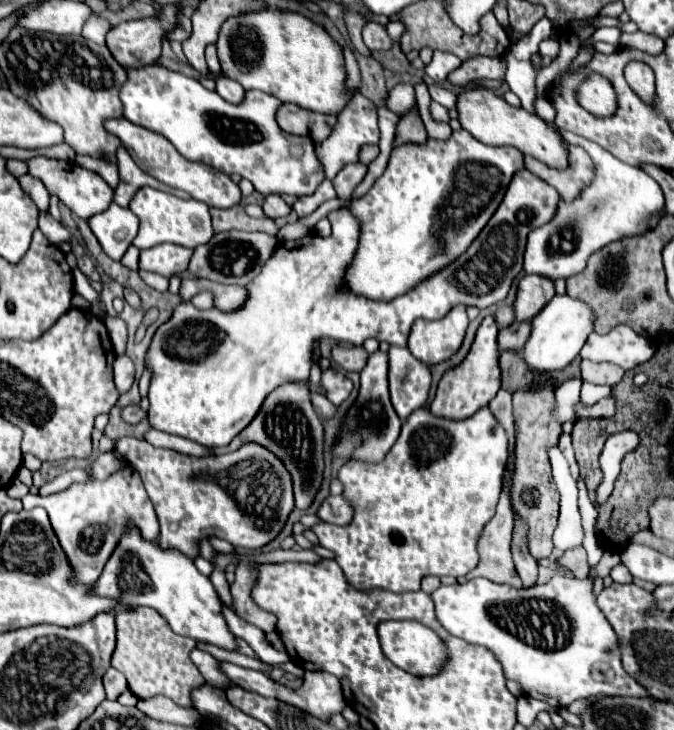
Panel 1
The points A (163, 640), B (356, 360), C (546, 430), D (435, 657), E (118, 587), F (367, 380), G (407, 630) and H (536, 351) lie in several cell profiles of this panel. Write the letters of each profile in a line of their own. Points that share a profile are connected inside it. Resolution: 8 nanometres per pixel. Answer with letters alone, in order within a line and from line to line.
A
B
C
D G
E
F
H

